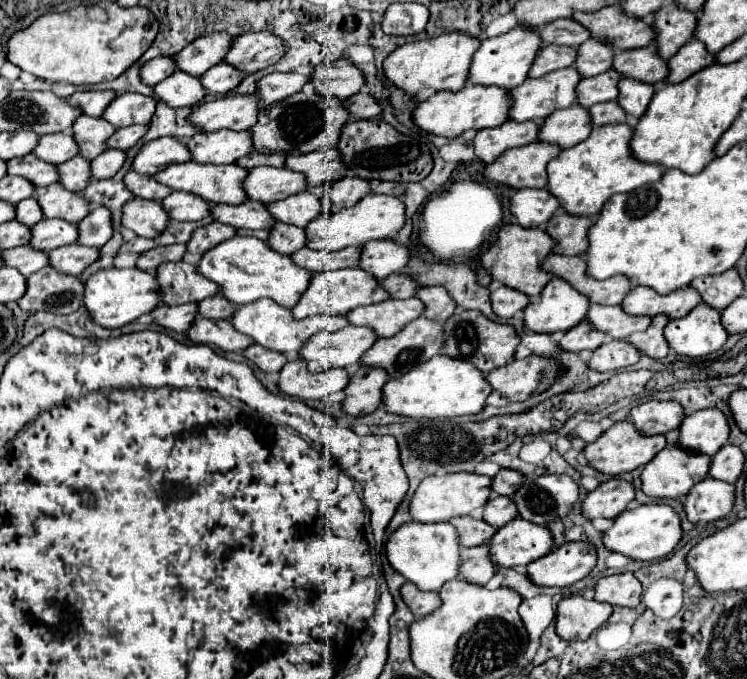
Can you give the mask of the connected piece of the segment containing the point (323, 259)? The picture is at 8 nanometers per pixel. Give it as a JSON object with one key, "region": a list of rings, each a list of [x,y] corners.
{"region":[[[346,247],[340,251],[314,251],[314,249],[300,249],[292,255],[294,263],[312,271],[334,271],[334,269],[346,269],[346,267],[358,267],[362,255],[362,247]]]}

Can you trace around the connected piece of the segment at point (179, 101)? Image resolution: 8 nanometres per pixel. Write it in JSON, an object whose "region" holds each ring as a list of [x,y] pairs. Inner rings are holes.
{"region":[[[176,71],[170,79],[154,85],[158,99],[166,101],[170,107],[194,107],[206,97],[206,89],[200,83],[200,77]]]}

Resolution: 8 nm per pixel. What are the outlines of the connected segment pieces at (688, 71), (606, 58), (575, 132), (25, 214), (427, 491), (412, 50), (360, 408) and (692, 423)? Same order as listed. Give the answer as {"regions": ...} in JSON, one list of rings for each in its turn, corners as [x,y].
{"regions":[[[[692,39],[690,45],[682,47],[670,61],[670,77],[666,77],[664,83],[680,83],[688,79],[690,75],[710,67],[716,63],[716,55],[706,49],[706,45],[700,39]]],[[[590,39],[578,47],[578,61],[576,69],[584,77],[594,77],[612,67],[614,61],[614,45],[598,39]]],[[[574,103],[568,109],[554,111],[544,123],[540,139],[546,143],[556,143],[562,149],[572,147],[584,139],[588,139],[592,131],[592,117],[586,107]]],[[[36,197],[24,199],[16,205],[16,219],[26,225],[36,225],[42,217],[44,217],[44,213],[42,213],[42,207],[38,205]]],[[[454,473],[454,475],[444,475],[444,477],[426,477],[412,501],[410,501],[410,517],[420,523],[438,523],[438,521],[448,521],[452,517],[468,515],[472,509],[482,507],[490,497],[490,477],[482,477],[476,473]]],[[[466,31],[442,33],[432,39],[422,39],[398,47],[394,53],[386,57],[384,73],[394,85],[398,85],[410,95],[416,95],[422,89],[460,91],[462,87],[466,87],[470,75],[470,63],[478,47],[480,47],[480,39],[468,35]]],[[[360,365],[346,385],[346,399],[342,403],[344,413],[358,417],[376,411],[382,405],[382,389],[386,381],[390,381],[386,369]]],[[[702,409],[684,417],[678,427],[676,445],[712,457],[728,441],[728,421],[726,415],[718,409]]]]}

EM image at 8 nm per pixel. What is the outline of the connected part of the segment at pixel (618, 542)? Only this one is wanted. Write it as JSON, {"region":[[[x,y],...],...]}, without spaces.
{"region":[[[652,503],[652,505],[640,505],[632,511],[620,513],[614,519],[614,525],[608,531],[604,531],[602,541],[606,549],[614,553],[622,553],[634,561],[654,561],[670,555],[676,543],[680,541],[680,537],[682,537],[682,529],[680,529],[678,513],[668,505]]]}

